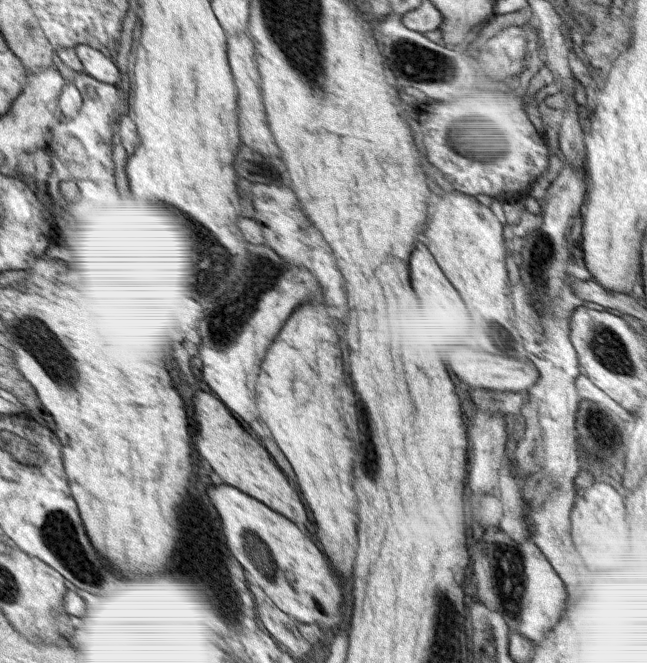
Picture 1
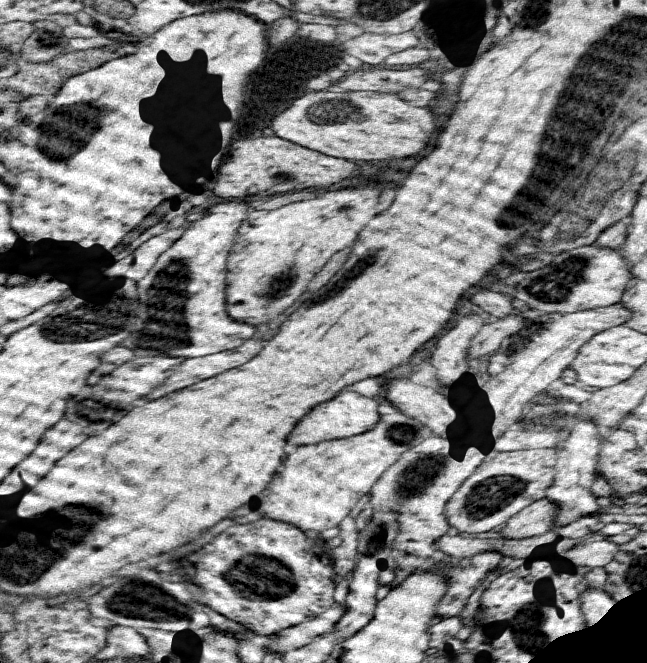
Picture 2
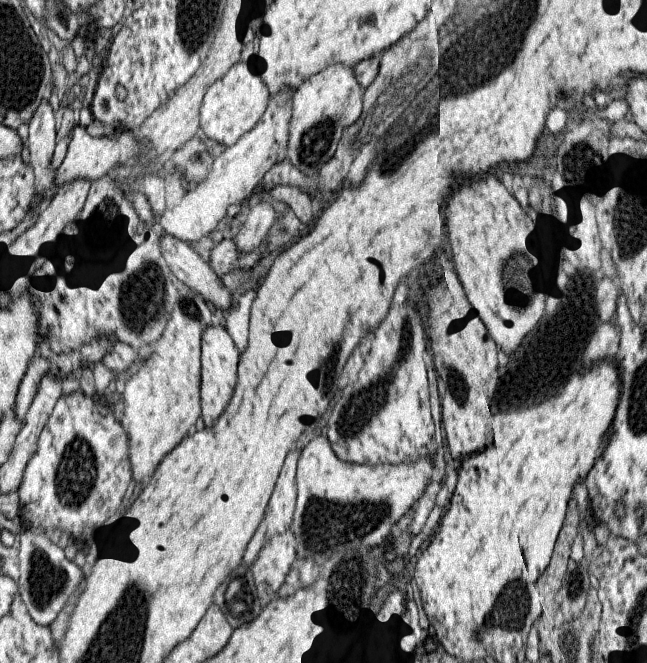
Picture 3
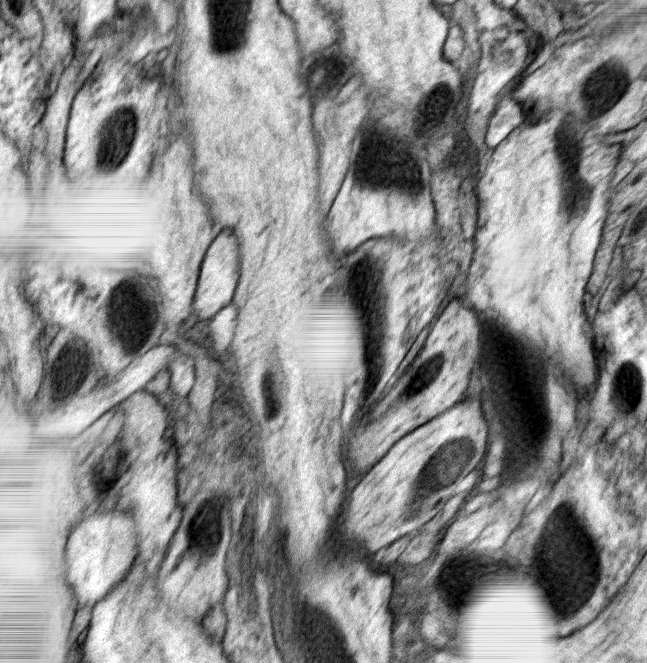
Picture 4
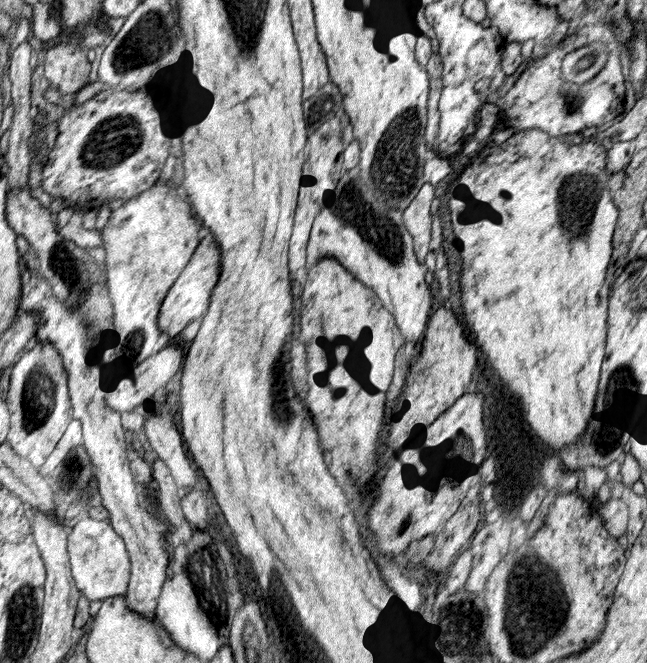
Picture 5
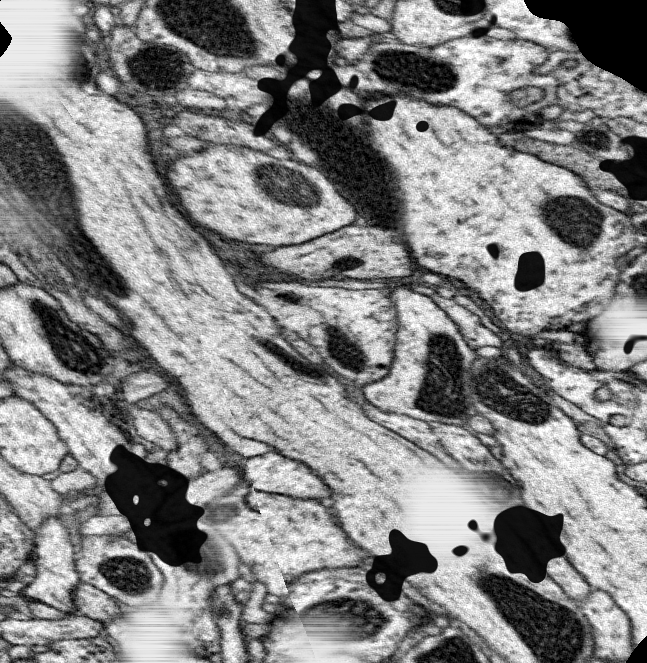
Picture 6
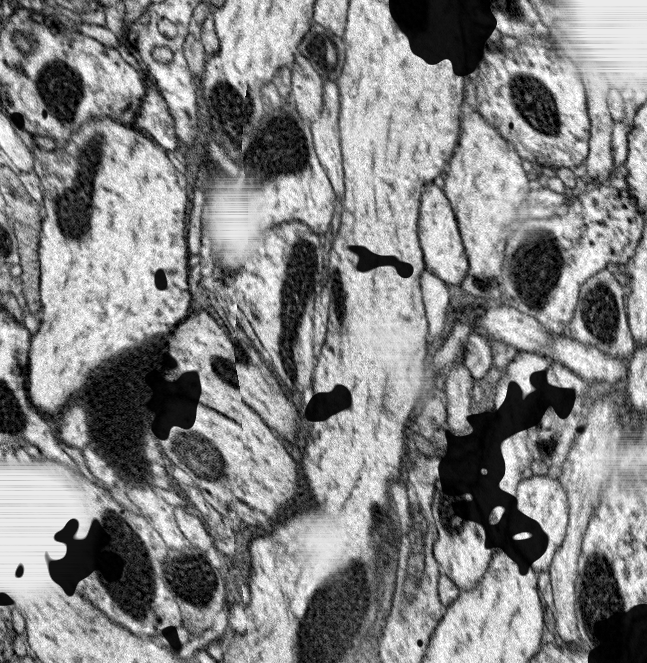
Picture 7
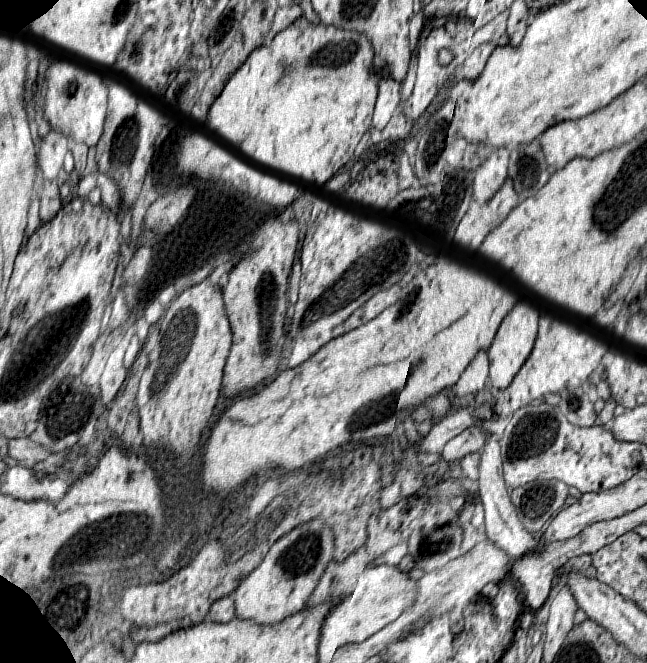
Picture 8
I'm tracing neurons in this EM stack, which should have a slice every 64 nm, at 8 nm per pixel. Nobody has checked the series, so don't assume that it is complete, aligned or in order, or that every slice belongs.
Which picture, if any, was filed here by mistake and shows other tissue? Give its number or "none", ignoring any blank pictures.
none

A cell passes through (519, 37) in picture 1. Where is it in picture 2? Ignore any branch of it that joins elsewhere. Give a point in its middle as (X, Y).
(216, 659)

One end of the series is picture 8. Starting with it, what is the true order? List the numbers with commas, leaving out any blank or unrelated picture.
8, 4, 7, 3, 6, 2, 5, 1

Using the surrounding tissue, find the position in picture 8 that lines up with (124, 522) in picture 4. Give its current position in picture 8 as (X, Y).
(373, 575)

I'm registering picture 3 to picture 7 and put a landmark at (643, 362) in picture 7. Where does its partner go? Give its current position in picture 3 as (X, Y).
(88, 177)

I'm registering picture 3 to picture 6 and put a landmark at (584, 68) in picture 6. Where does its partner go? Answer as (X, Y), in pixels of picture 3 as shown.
(643, 559)

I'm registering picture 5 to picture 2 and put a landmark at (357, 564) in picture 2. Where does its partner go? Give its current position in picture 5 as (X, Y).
(60, 228)

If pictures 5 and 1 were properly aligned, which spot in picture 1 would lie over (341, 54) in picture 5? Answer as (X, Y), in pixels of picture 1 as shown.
(213, 115)

